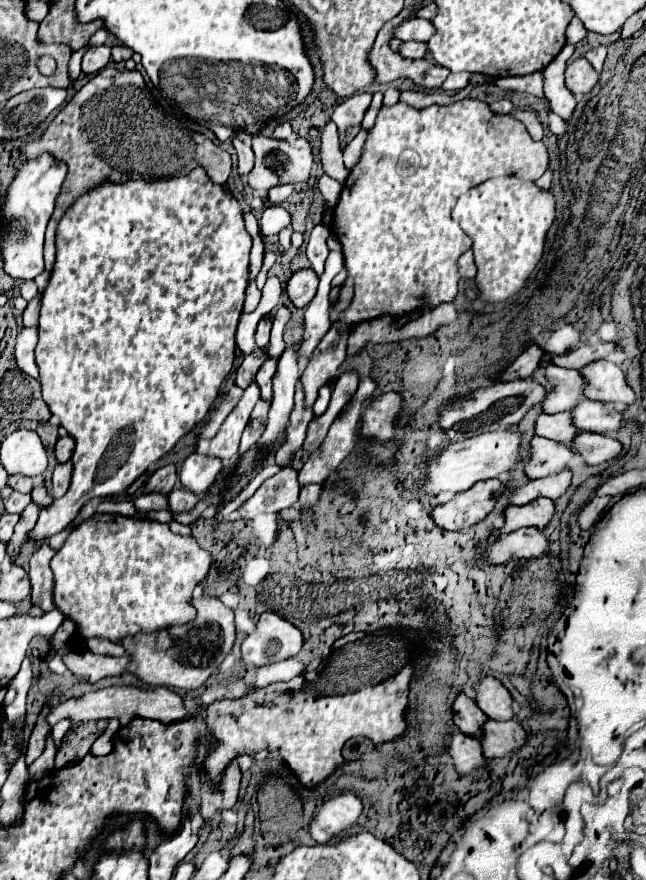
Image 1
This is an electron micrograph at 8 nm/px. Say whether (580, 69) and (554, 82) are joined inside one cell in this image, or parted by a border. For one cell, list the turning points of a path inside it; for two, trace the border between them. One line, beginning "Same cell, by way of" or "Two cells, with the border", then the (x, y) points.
Two cells, with the border (566, 66), (564, 73), (565, 84), (567, 85), (567, 88), (577, 97)

